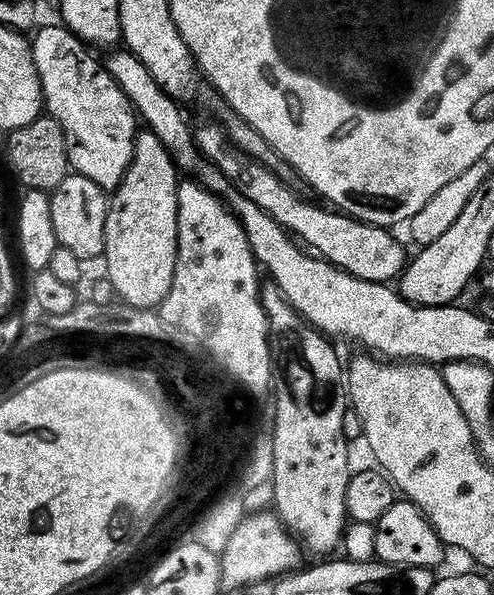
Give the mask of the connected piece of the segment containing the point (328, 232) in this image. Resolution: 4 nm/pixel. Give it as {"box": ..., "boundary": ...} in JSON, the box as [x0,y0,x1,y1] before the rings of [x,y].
{"box":[192,122,408,284],"boundary":[[[206,122],[203,126],[195,125],[192,131],[199,152],[227,177],[231,186],[238,189],[248,200],[252,200],[256,207],[282,226],[287,234],[319,258],[360,280],[390,284],[402,273],[408,261],[408,253],[406,254],[405,248],[390,235],[393,233],[387,227],[362,222],[345,212],[335,212],[330,208],[324,210],[312,202],[298,198],[298,192],[279,180],[271,167],[250,158],[245,152],[231,145],[221,125],[213,126],[212,123]]]}

